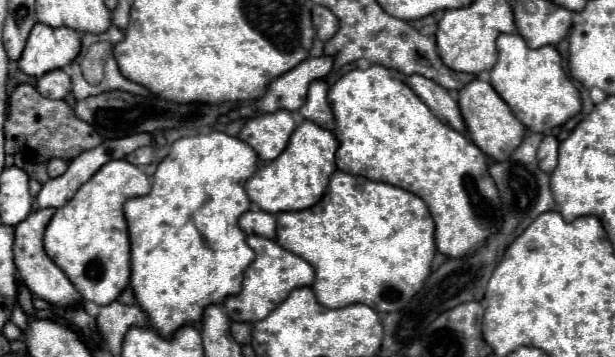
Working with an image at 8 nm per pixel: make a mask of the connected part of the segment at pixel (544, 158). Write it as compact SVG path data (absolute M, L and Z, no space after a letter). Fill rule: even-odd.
M544 136L540 148L538 148L538 166L540 170L546 170L548 174L554 170L558 162L558 138L556 136Z

